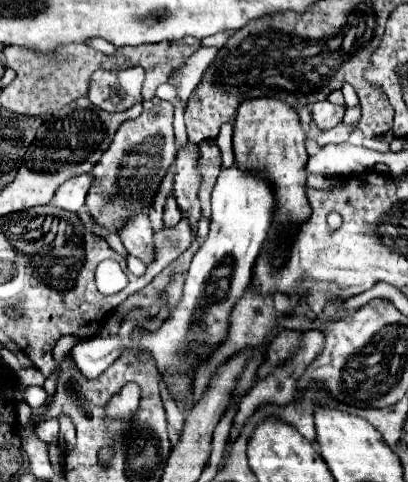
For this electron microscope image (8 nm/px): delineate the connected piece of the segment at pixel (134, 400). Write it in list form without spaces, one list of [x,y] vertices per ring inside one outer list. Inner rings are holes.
[[[127,383],[105,405],[105,419],[107,421],[117,421],[117,419],[131,417],[135,411],[139,411],[139,399],[141,399],[139,385],[137,383]]]

